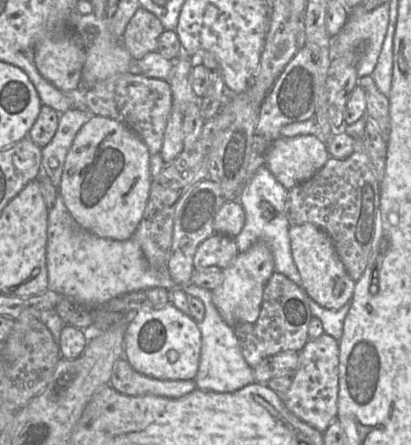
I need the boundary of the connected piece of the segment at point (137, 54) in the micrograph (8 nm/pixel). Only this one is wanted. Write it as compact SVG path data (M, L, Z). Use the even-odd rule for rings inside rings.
M139 7L122 36L122 44L134 61L157 50L158 39L164 31L160 20L151 12Z

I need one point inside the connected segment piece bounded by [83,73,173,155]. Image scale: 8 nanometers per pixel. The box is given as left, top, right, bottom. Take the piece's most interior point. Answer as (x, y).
(144, 104)

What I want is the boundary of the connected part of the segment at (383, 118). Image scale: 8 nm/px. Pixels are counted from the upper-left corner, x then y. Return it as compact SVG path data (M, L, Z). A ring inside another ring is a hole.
M372 76L359 78L357 85L365 93L367 115L376 122L383 140L387 142L391 131L388 97L378 90Z

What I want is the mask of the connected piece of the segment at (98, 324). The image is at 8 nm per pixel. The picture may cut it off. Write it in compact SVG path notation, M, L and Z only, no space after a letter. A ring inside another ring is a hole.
M59 193L48 213L47 270L48 289L94 310L93 325L100 331L106 331L129 318L125 314L98 309L113 298L151 288L164 288L168 291L181 288L171 279L167 266L164 269L154 269L149 264L136 239L118 241L101 238L81 226Z

